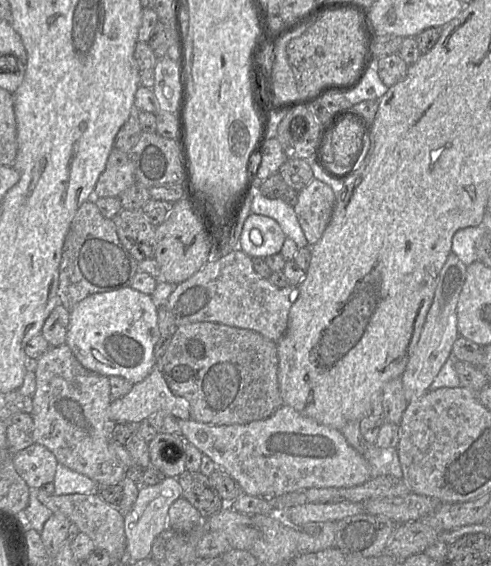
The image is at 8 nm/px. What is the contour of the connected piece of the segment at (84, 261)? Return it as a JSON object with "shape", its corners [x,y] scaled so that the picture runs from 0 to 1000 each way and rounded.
{"shape":[[[187,353],[173,355],[157,371],[134,413],[120,468],[120,537],[145,548],[177,523],[267,507],[281,481],[281,463],[244,428],[228,387],[212,383]]]}

